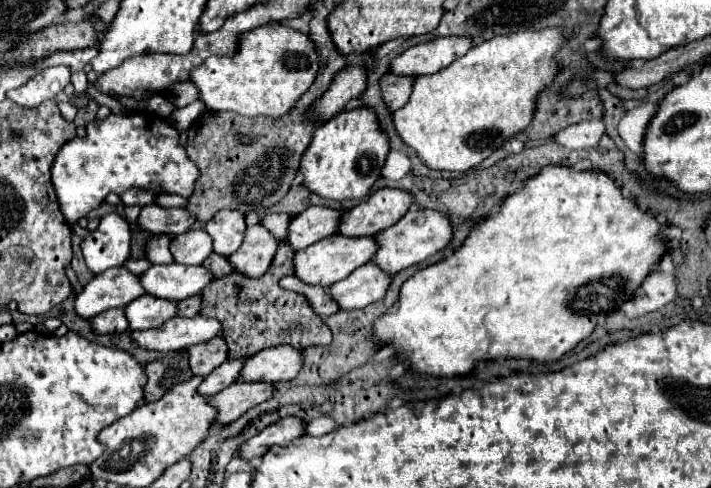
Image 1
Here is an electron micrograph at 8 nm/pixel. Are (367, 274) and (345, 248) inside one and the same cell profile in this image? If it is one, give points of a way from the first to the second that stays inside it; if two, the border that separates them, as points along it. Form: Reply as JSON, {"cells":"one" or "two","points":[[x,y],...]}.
{"cells":"two","points":[[329,288],[334,283],[348,277],[358,267],[372,262]]}

